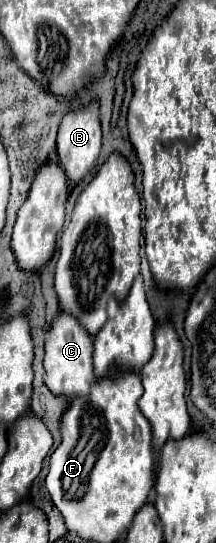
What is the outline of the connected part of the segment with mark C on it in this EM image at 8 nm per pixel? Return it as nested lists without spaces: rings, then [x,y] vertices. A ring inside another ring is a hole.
[[[63,310],[59,312],[49,330],[43,366],[45,366],[45,386],[55,396],[65,396],[73,400],[77,396],[89,394],[91,386],[97,382],[97,376],[93,372],[93,336],[87,334],[87,330],[83,330],[79,322],[75,322],[75,318],[71,318],[71,314]]]

